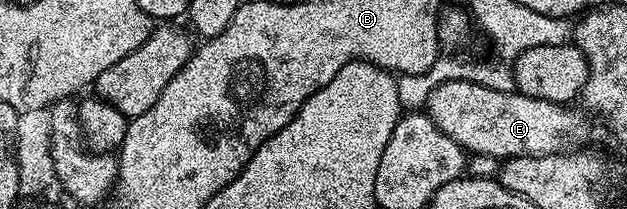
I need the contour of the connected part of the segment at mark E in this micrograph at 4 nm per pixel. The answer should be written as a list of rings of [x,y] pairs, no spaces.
[[[447,80],[428,94],[426,115],[442,134],[454,138],[465,153],[492,155],[503,162],[509,156],[555,156],[569,146],[582,145],[592,124],[577,108],[523,96],[515,90],[503,92],[465,80]]]

